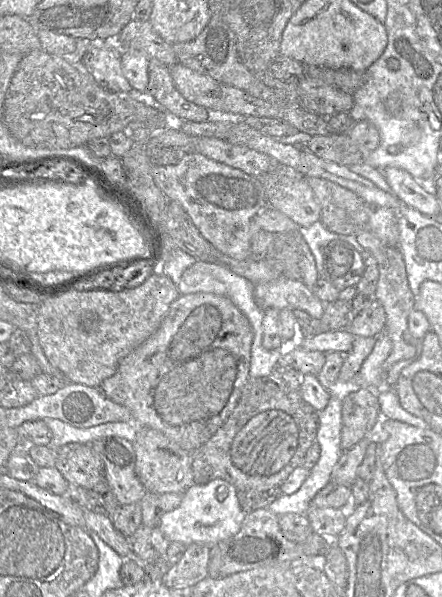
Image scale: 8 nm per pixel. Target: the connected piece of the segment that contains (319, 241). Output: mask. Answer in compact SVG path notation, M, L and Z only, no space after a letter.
M321 220L314 222L308 227L299 228L300 233L308 244L316 262L316 269L319 278L325 279L325 265L323 252L324 248L333 240L343 240L350 243L358 252L364 252L359 244L356 235L343 235L328 230Z

